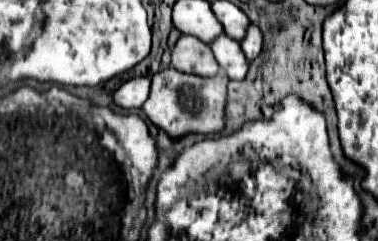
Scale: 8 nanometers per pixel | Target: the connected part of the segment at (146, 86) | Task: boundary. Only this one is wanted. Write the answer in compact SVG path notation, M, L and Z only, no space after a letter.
M134 77L130 81L126 81L116 93L114 93L114 101L116 105L124 107L124 109L138 109L144 105L144 101L148 99L150 93L150 77Z

